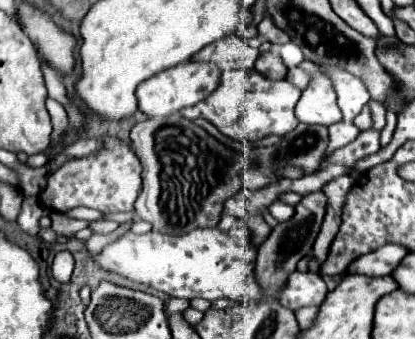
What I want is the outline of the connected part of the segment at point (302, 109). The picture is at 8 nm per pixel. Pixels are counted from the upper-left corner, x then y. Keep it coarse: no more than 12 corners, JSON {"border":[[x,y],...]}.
{"border":[[313,62],[295,106],[299,122],[339,122],[341,110],[331,78]]}

